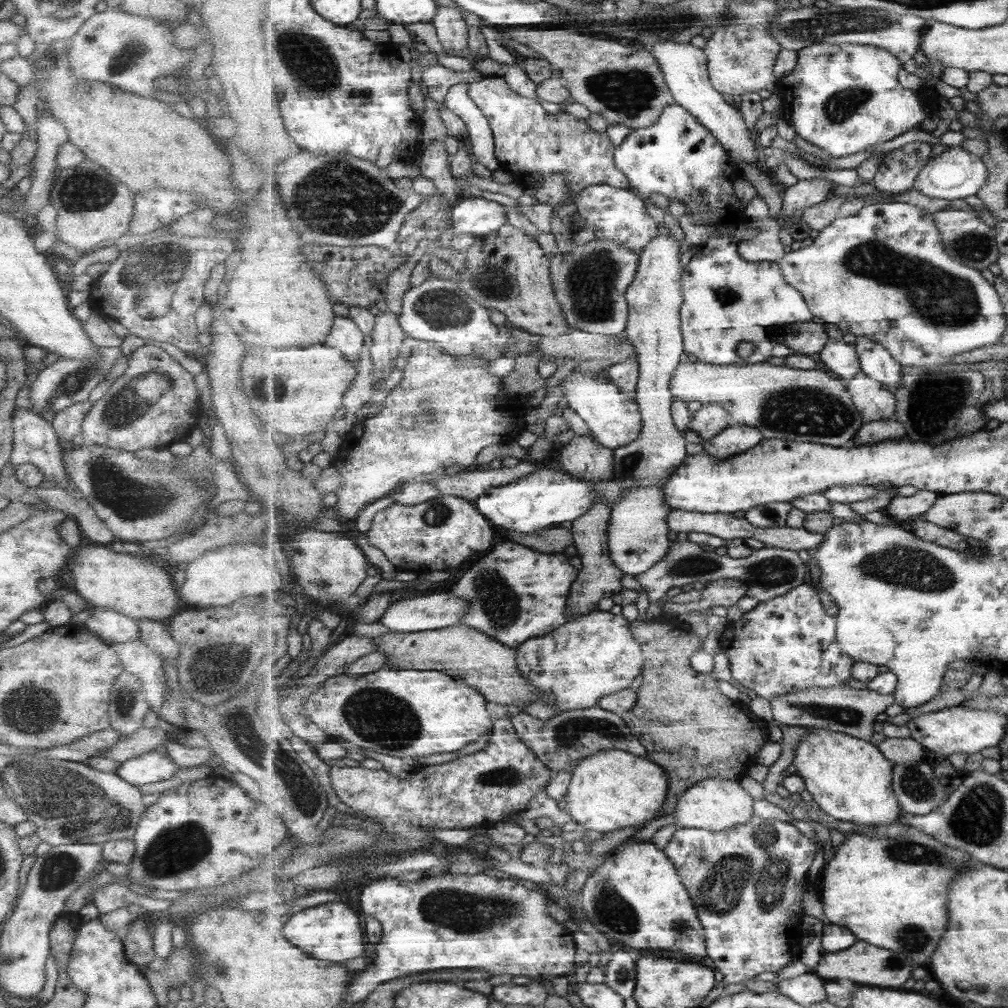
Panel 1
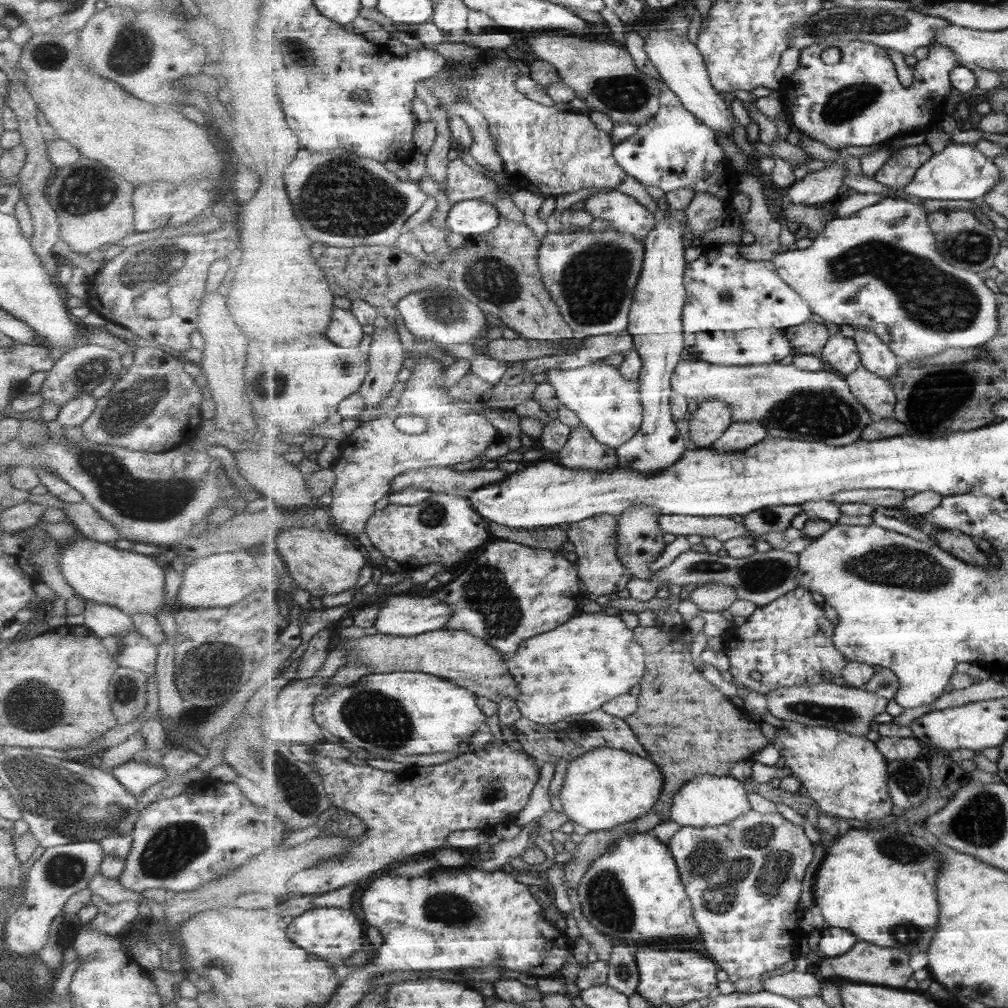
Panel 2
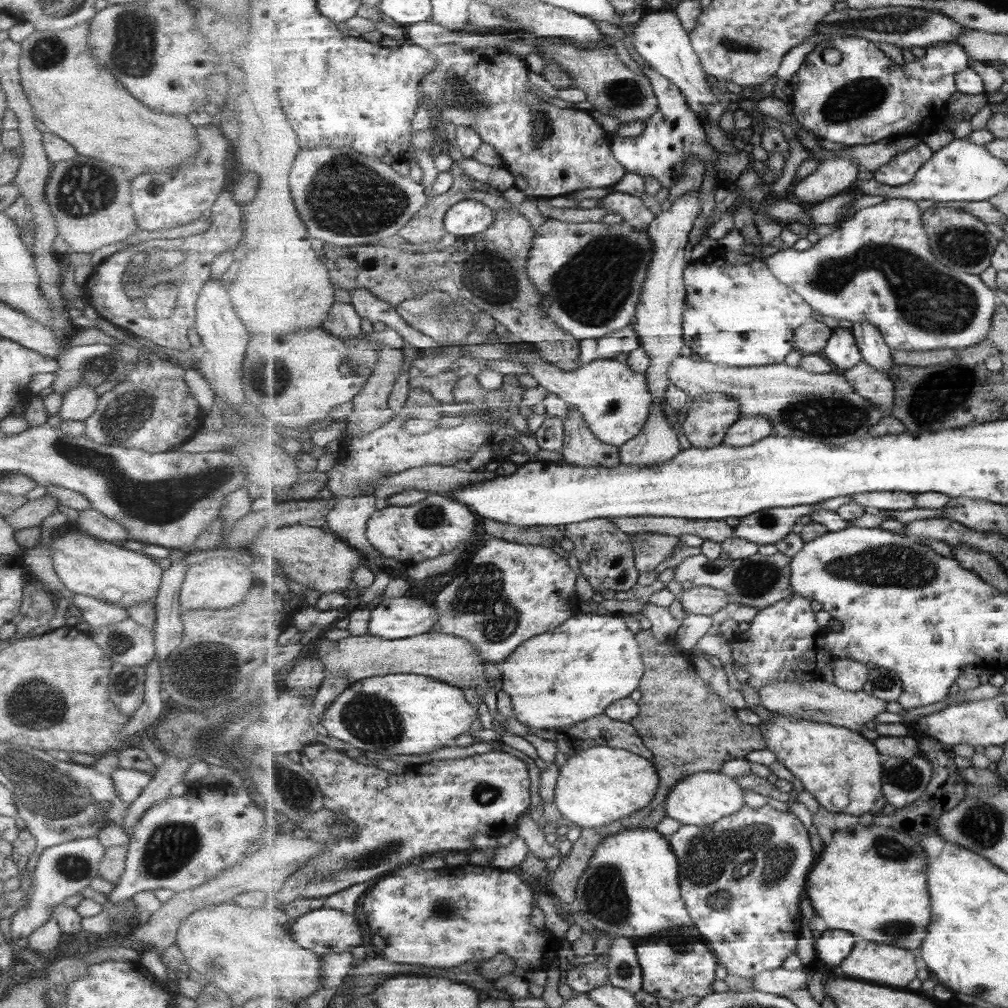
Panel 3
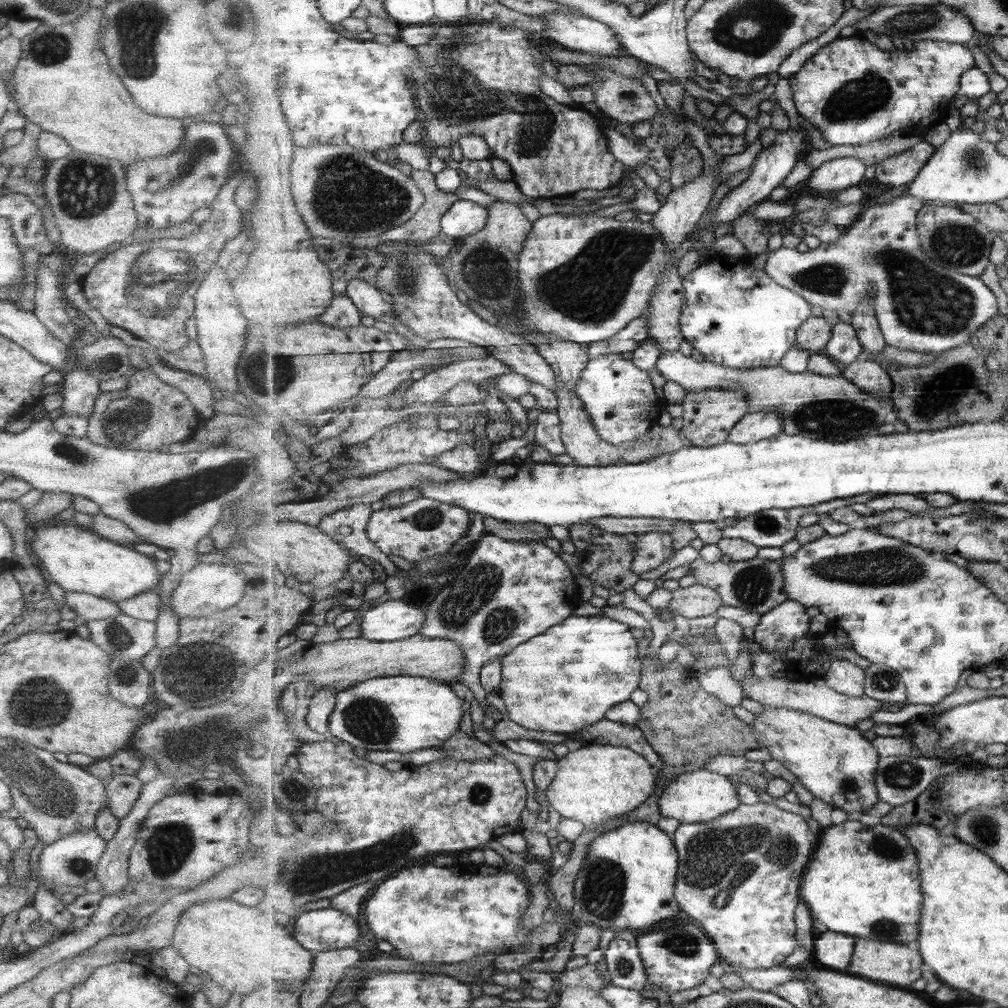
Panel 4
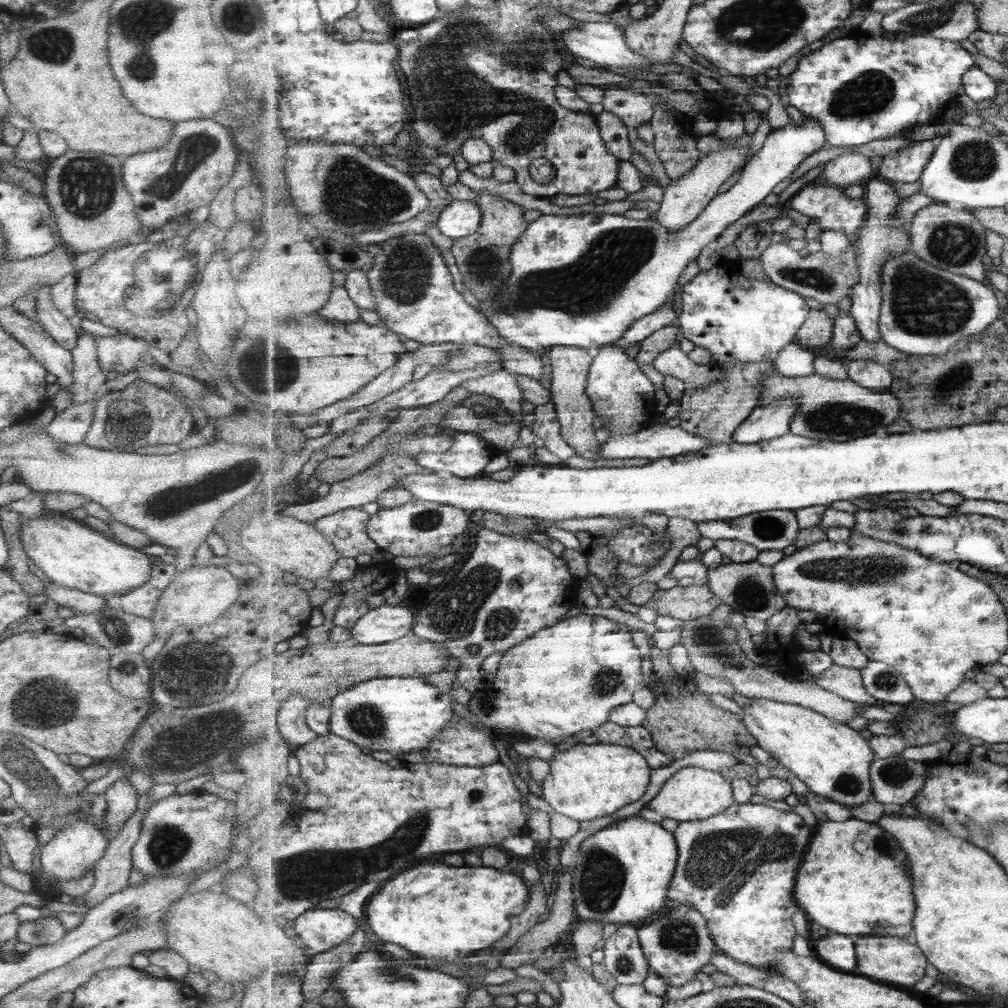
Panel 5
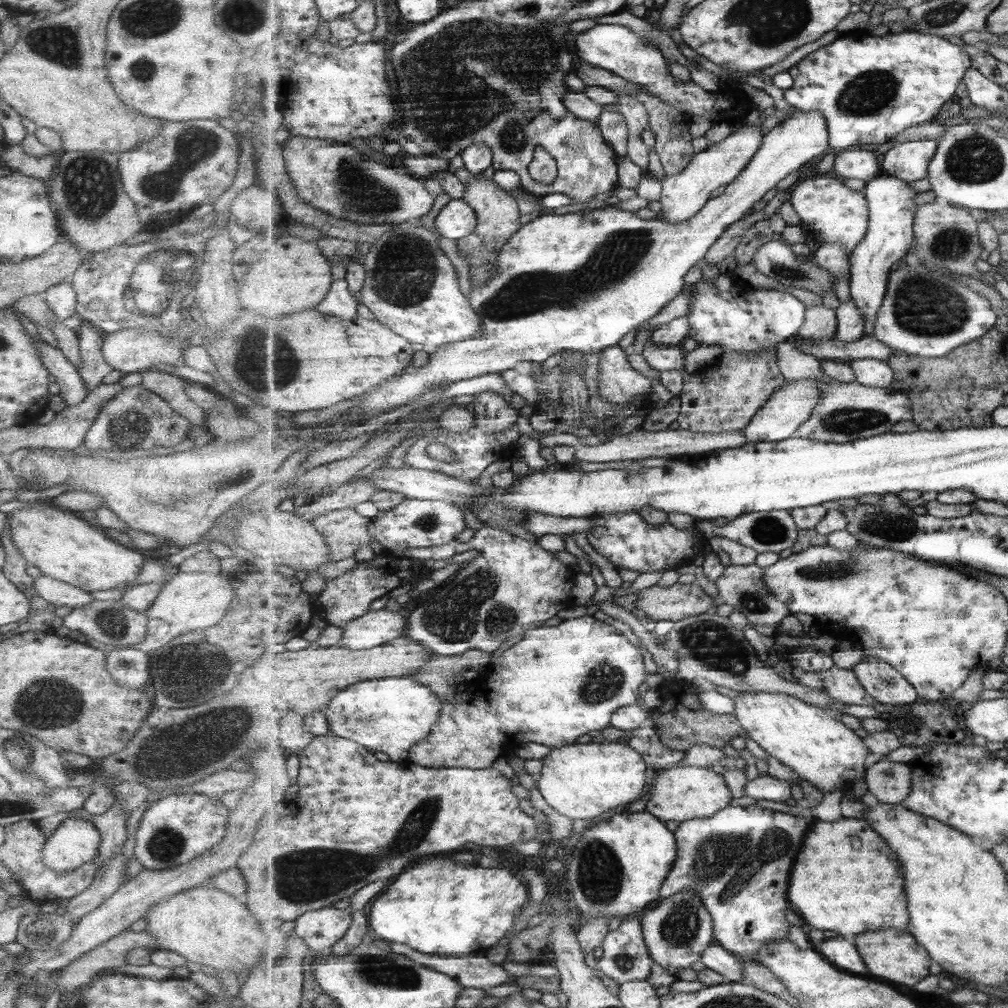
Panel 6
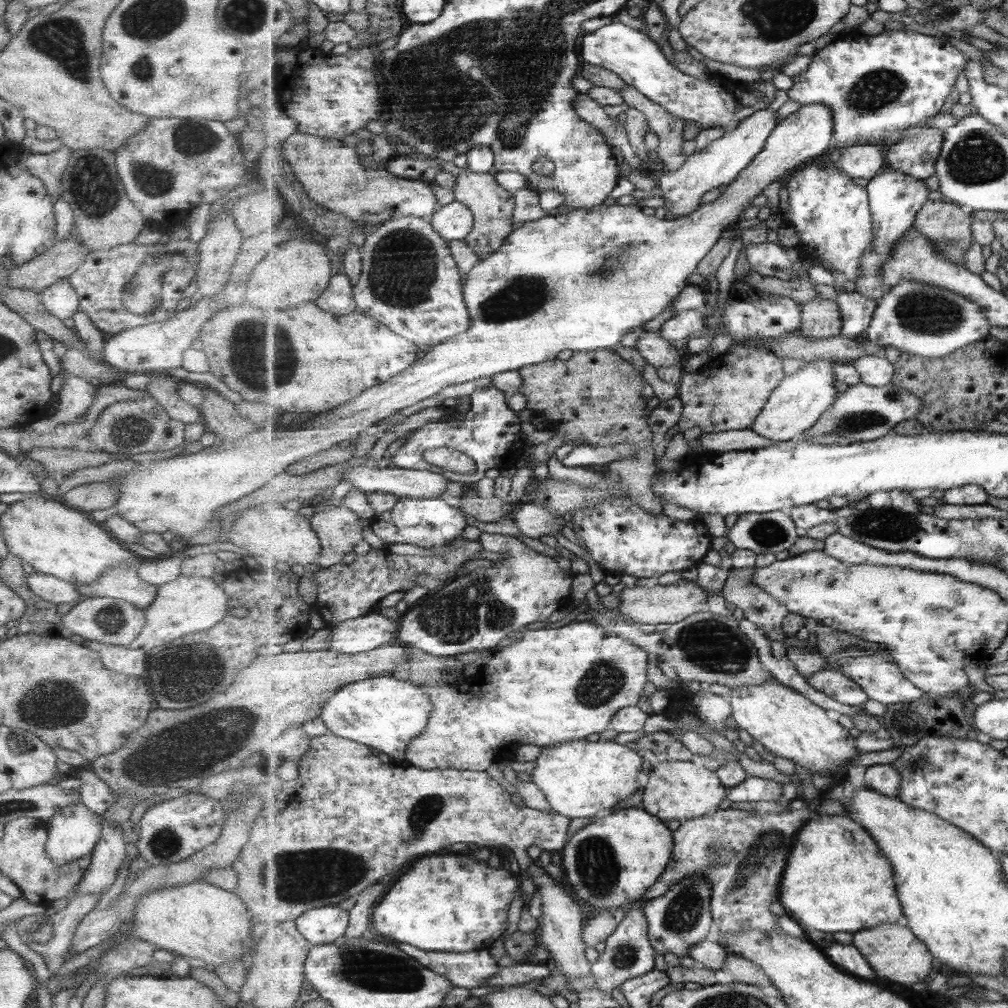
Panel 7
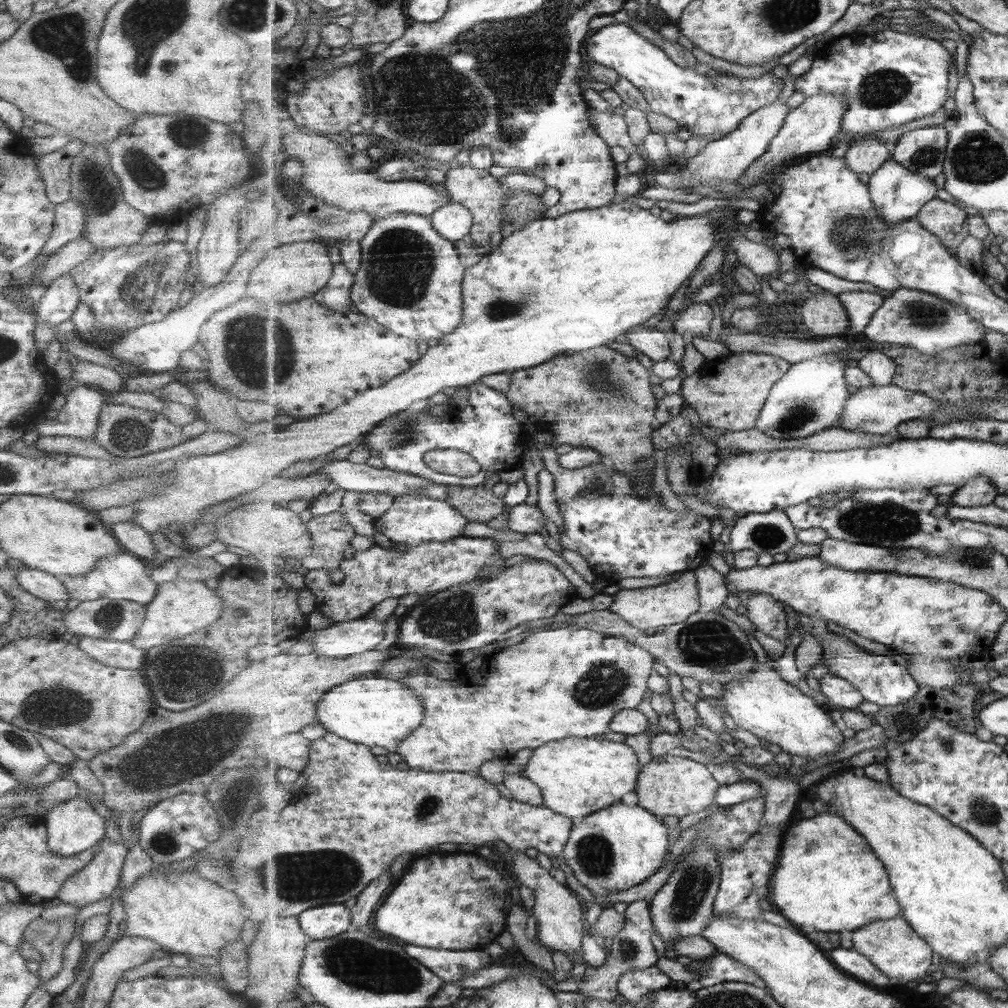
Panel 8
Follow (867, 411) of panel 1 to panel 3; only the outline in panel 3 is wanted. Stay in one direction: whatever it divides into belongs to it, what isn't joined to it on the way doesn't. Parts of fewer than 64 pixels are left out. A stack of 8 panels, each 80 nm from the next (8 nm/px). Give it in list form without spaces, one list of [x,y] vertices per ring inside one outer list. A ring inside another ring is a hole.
[[[862,361],[850,371],[843,372],[843,375],[865,400],[869,400],[870,404],[877,408],[882,408],[885,414],[891,414],[896,399],[896,386],[889,374],[875,371]]]

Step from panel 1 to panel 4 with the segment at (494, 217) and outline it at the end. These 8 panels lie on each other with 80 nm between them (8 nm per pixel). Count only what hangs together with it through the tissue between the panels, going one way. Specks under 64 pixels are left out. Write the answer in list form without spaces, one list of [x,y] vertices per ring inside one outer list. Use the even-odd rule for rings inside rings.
[[[459,199],[442,218],[443,234],[453,239],[468,238],[482,231],[490,219],[490,210],[472,200]]]

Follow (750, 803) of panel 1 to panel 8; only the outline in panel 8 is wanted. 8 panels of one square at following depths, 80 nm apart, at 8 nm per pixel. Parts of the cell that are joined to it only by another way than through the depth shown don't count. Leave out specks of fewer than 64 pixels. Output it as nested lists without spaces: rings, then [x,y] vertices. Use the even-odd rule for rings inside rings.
[[[666,755],[653,758],[642,767],[635,792],[638,805],[648,812],[661,818],[675,816],[680,819],[689,814],[707,811],[711,805],[715,805],[715,796],[721,786],[706,764],[690,758]]]

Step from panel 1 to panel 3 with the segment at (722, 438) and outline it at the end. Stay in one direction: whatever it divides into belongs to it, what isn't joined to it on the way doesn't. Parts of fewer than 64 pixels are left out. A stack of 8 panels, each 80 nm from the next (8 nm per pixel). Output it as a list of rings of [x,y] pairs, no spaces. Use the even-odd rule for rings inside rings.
[[[743,415],[731,426],[723,443],[735,447],[747,447],[772,435],[775,435],[775,424],[772,424],[766,416]]]

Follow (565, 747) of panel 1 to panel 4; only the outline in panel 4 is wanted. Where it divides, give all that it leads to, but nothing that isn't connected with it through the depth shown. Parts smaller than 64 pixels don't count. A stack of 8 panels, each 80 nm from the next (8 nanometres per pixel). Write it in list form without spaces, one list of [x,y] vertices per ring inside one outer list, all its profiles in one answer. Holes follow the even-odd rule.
[[[607,717],[595,724],[585,725],[576,732],[575,740],[582,742],[582,746],[595,744],[625,746],[647,757],[650,763],[658,769],[662,766],[659,753],[646,740],[645,733],[636,725],[620,723]]]

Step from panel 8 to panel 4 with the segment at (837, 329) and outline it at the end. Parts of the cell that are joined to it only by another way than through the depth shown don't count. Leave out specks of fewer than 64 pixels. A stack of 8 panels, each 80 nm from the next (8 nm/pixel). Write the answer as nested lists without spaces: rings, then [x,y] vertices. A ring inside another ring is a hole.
[[[811,316],[795,332],[796,346],[811,353],[821,352],[831,341],[833,328],[822,316]]]

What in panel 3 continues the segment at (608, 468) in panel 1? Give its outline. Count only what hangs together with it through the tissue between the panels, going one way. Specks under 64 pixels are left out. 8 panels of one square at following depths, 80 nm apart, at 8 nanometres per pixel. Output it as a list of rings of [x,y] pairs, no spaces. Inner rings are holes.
[[[570,406],[565,423],[565,441],[561,450],[565,465],[579,467],[616,467],[620,461],[619,447],[599,440],[587,427],[583,415]]]

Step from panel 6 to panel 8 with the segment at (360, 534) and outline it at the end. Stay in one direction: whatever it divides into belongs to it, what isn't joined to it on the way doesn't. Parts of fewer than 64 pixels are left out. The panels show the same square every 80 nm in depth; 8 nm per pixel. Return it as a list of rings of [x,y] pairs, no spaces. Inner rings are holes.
[[[341,511],[307,519],[307,526],[314,540],[314,550],[295,567],[297,573],[325,569],[331,572],[340,568],[345,550],[357,536],[356,527]]]

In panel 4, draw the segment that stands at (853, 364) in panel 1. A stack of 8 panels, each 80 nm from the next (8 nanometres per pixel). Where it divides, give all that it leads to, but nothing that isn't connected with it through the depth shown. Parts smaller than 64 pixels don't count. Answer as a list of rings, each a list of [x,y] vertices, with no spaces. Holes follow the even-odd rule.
[[[840,320],[834,325],[831,341],[826,346],[829,357],[846,367],[863,357],[864,346],[859,341],[857,330],[852,324],[845,324]]]

